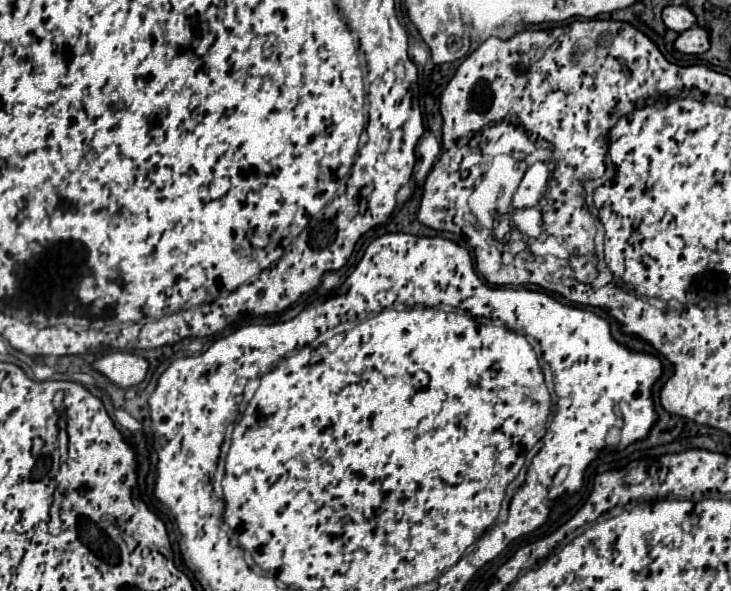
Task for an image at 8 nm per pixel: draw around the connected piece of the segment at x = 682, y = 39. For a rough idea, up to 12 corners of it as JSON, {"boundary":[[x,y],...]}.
{"boundary":[[691,27],[675,39],[675,49],[699,55],[709,49],[709,33]]}

